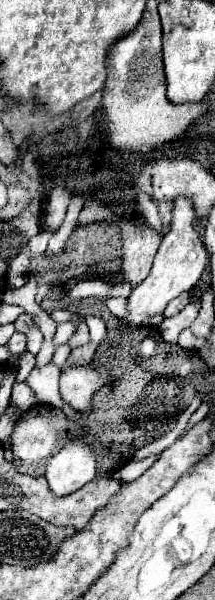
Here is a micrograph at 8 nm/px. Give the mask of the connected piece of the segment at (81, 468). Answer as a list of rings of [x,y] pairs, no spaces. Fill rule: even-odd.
[[[69,438],[67,444],[49,460],[45,478],[57,496],[67,496],[83,488],[96,475],[96,456],[81,438]]]

